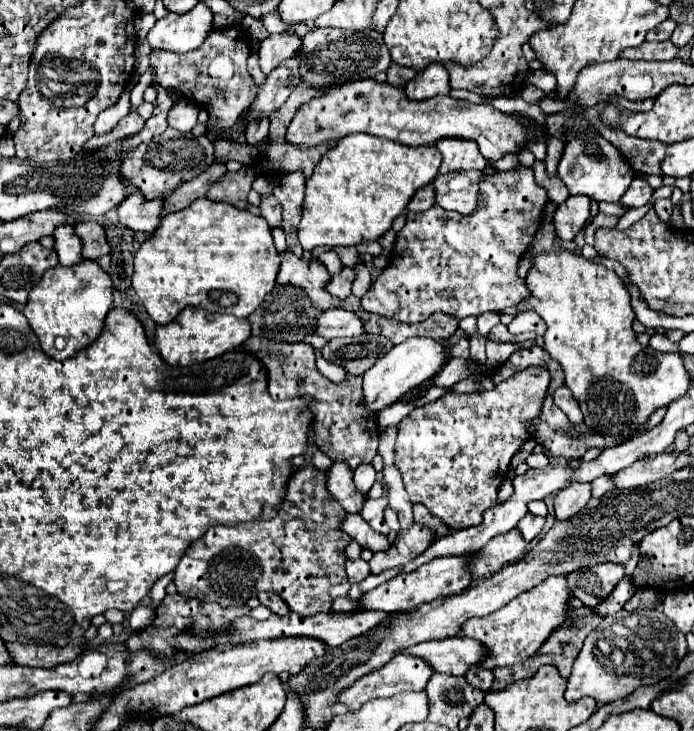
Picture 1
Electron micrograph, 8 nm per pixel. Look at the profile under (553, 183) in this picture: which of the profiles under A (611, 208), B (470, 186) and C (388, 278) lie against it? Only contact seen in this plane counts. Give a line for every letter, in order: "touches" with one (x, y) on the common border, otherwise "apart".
A: apart
B: apart
C: touches (540, 185)

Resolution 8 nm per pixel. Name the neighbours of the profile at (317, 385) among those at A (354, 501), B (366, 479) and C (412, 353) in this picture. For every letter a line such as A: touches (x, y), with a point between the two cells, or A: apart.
A: touches (345, 463)
B: touches (361, 464)
C: touches (362, 398)

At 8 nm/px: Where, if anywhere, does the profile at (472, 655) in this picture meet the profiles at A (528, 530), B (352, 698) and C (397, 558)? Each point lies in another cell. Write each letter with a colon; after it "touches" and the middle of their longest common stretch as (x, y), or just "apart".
A: apart
B: touches (422, 658)
C: apart

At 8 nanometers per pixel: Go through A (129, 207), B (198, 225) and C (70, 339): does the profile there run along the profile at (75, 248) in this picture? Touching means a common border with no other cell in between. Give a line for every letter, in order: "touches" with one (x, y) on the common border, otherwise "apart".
A: apart
B: apart
C: touches (71, 265)

